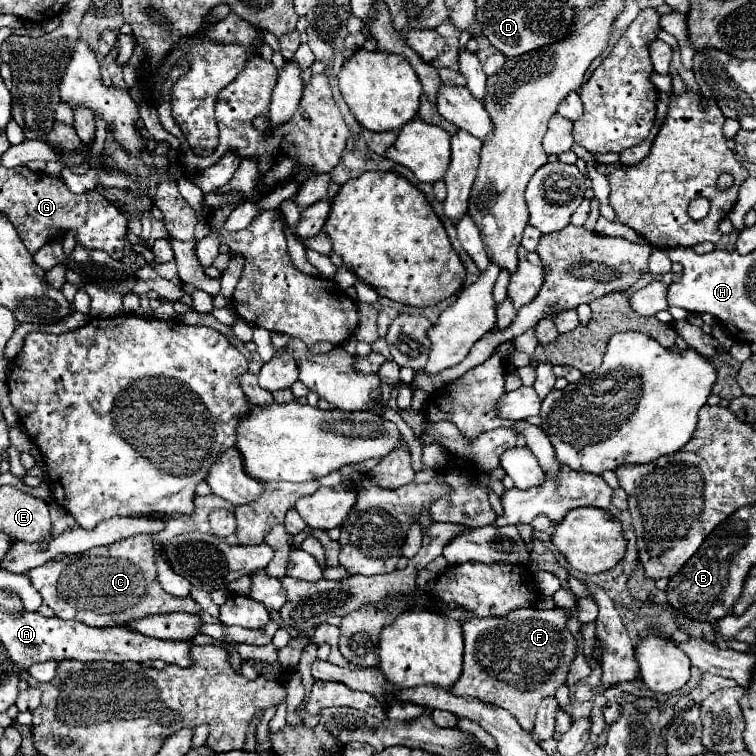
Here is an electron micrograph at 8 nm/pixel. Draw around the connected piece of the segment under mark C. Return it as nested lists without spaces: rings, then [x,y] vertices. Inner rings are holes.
[[[137,534],[119,542],[113,542],[109,546],[97,546],[83,554],[69,554],[63,560],[49,560],[47,564],[29,570],[29,578],[33,586],[43,596],[43,602],[55,610],[57,618],[63,620],[79,620],[87,626],[123,626],[135,620],[141,620],[145,616],[155,614],[171,614],[171,612],[199,612],[201,606],[191,598],[179,598],[169,592],[165,592],[159,582],[155,580],[155,544],[151,542],[149,534]]]

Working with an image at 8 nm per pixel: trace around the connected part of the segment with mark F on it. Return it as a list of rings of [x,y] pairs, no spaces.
[[[515,608],[505,616],[465,620],[463,674],[451,688],[451,694],[473,696],[505,708],[529,732],[541,700],[555,696],[557,688],[567,682],[571,662],[577,656],[577,640],[567,630],[569,618],[565,608]]]

